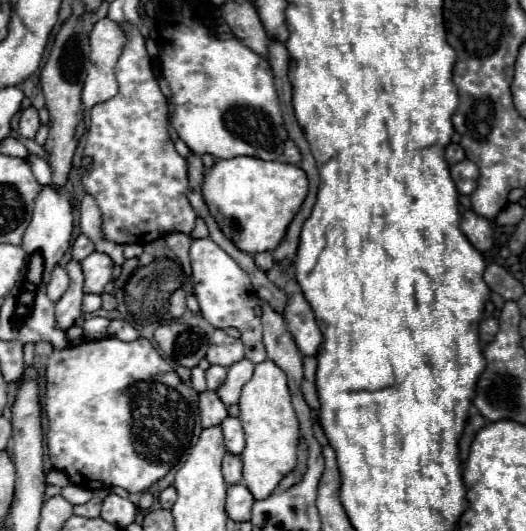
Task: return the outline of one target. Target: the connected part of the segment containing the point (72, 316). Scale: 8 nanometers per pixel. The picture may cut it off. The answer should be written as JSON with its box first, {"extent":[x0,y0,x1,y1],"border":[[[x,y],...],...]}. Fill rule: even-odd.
{"extent":[55,260,85,330],"border":[[[71,260],[67,264],[67,274],[71,278],[69,290],[63,294],[63,298],[55,304],[55,316],[57,316],[57,324],[63,330],[69,330],[77,318],[83,314],[81,312],[81,300],[85,296],[83,292],[83,270],[81,270],[81,262]]]}

